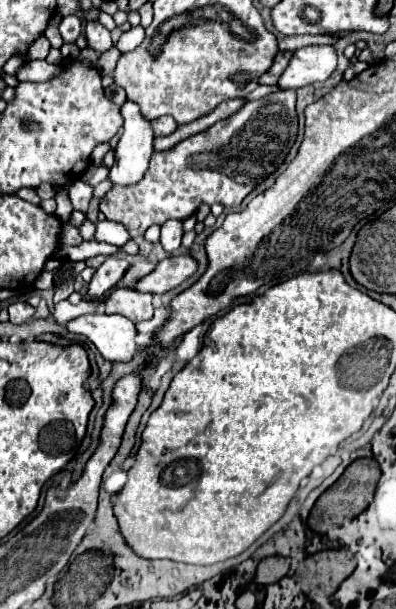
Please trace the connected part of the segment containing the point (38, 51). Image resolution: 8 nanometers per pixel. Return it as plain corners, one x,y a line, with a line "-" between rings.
41,35
41,37
29,47
29,57
31,57
31,59
45,59
45,57
49,55
49,49
51,49
49,39
47,39
45,35

